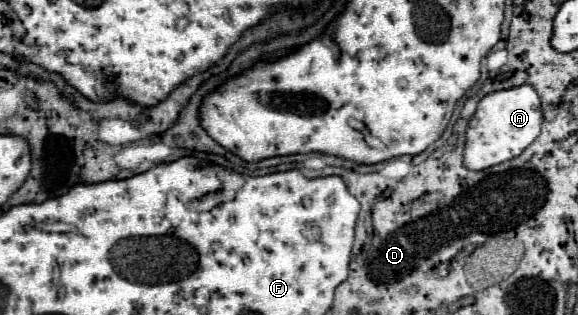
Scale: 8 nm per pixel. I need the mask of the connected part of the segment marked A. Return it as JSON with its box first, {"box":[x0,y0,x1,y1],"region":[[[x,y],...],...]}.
{"box":[464,84,542,170],"region":[[[524,84],[524,86],[486,94],[478,102],[476,116],[470,120],[466,130],[464,166],[468,170],[486,170],[490,166],[520,156],[524,148],[528,148],[540,134],[540,124],[542,124],[540,98],[532,86]]]}

